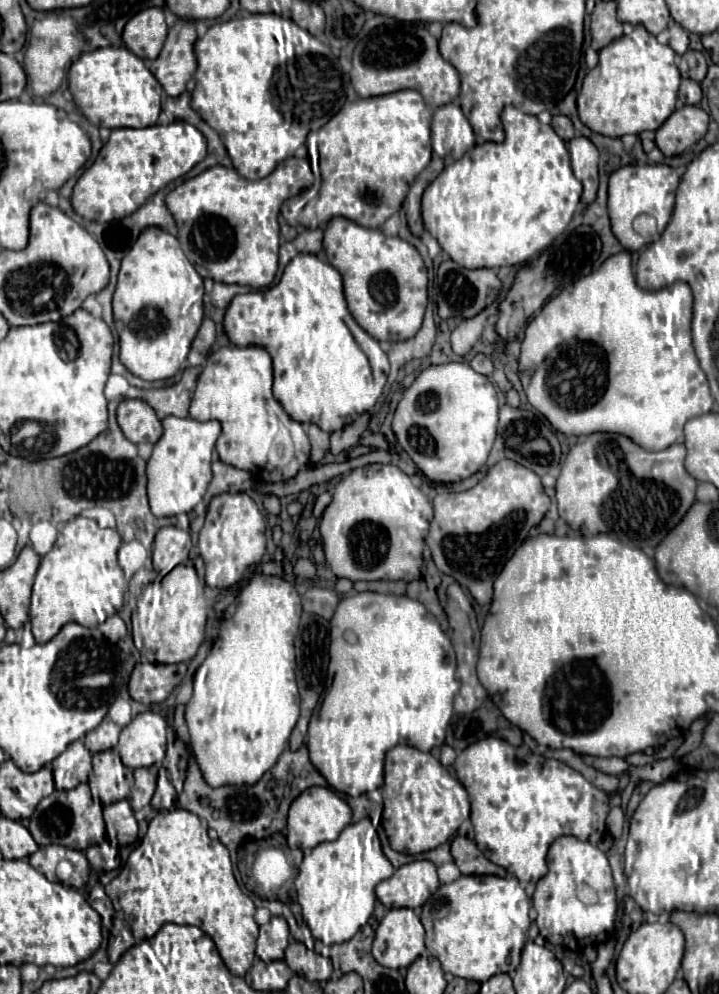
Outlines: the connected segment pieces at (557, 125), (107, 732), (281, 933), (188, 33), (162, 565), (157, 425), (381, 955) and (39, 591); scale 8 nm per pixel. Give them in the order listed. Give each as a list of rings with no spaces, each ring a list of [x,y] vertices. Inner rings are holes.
[[[553,116],[553,122],[551,122],[551,126],[553,126],[553,130],[565,140],[565,142],[569,142],[573,136],[575,136],[575,130],[573,130],[573,124],[571,124],[571,120],[567,118],[567,116]]]
[[[105,718],[95,730],[91,730],[83,738],[83,742],[91,754],[97,754],[97,752],[105,752],[105,750],[115,748],[119,734],[121,734],[121,728],[111,718]]]
[[[273,916],[267,924],[259,926],[257,956],[263,962],[281,960],[287,944],[289,944],[289,926],[287,926],[285,918]]]
[[[177,20],[177,24],[169,30],[167,40],[159,58],[151,62],[151,72],[163,86],[165,94],[177,98],[185,92],[185,84],[195,74],[197,60],[193,52],[193,44],[197,40],[195,24]]]
[[[165,526],[157,532],[153,544],[153,570],[159,578],[169,574],[177,564],[185,562],[191,548],[189,532],[177,526]]]
[[[123,400],[117,408],[117,422],[125,438],[133,444],[155,444],[163,434],[163,426],[155,410],[151,410],[151,406],[147,406],[147,402],[143,400]]]
[[[391,908],[379,922],[373,958],[387,968],[407,968],[425,950],[425,930],[411,908]]]
[[[77,516],[63,526],[51,552],[41,558],[41,566],[33,584],[29,618],[33,624],[35,642],[49,642],[67,622],[95,628],[120,610],[123,594],[127,590],[127,580],[117,564],[119,546],[121,538],[117,530],[103,530],[95,520],[89,520],[85,516]],[[101,584],[105,584],[105,590],[111,588],[111,592],[119,592],[119,599],[95,599]]]

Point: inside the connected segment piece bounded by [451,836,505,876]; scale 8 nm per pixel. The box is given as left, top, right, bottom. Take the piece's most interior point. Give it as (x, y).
(467, 856)

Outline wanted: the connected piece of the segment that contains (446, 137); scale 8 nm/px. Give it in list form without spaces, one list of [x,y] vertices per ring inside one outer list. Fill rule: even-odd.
[[[447,104],[435,110],[431,122],[433,152],[447,164],[459,160],[475,146],[475,134],[459,104]]]

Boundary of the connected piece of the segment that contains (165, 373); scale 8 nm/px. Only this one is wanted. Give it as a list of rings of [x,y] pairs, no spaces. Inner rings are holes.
[[[147,228],[147,230],[143,230],[141,232],[141,236],[137,238],[137,242],[133,244],[133,248],[127,252],[127,256],[121,260],[121,270],[119,270],[119,280],[117,280],[117,288],[115,288],[115,294],[113,294],[113,316],[115,316],[115,322],[117,322],[117,332],[119,332],[119,358],[121,358],[121,364],[131,372],[131,374],[135,374],[135,376],[139,376],[139,378],[143,378],[143,380],[165,380],[165,378],[171,378],[171,376],[175,376],[177,374],[177,370],[179,370],[179,366],[181,366],[181,362],[185,362],[185,358],[187,358],[189,354],[189,348],[191,348],[191,342],[193,342],[193,338],[195,338],[195,334],[197,334],[197,330],[199,330],[199,326],[201,326],[201,320],[203,320],[203,293],[205,292],[205,280],[213,280],[207,276],[207,272],[205,269],[200,268],[200,272],[198,268],[196,268],[189,260],[187,260],[187,256],[183,254],[183,250],[181,250],[181,246],[179,246],[179,242],[177,242],[177,238],[175,236],[171,236],[169,232],[165,232],[165,230],[161,230],[161,228]]]

